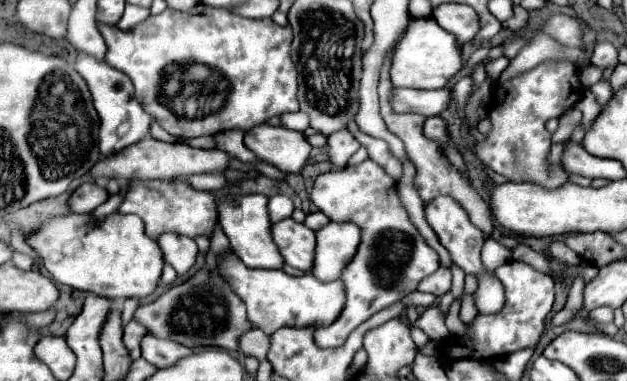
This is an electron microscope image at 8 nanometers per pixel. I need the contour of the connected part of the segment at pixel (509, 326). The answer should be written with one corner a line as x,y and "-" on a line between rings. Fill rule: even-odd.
507,262
495,270
495,276
505,286
505,306
497,314
477,314
473,322
467,326
465,336
449,336
441,344
441,354
447,360
495,360
507,354
513,354
523,348
537,348
543,332
545,332
545,318
551,312
555,300
553,278
537,272
525,262

